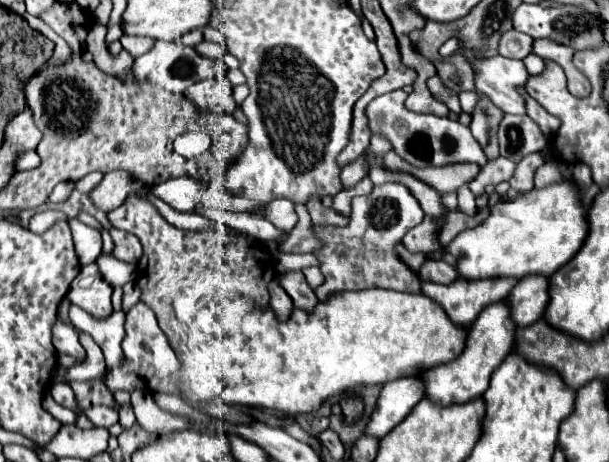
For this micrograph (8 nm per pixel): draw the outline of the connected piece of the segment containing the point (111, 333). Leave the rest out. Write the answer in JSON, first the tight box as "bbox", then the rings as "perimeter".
{"bbox":[68,305,126,367],"perimeter":[[[70,305],[68,315],[70,315],[70,321],[72,321],[74,327],[78,327],[80,331],[84,331],[90,337],[96,339],[96,343],[102,349],[102,353],[106,357],[106,363],[110,367],[120,363],[120,355],[122,355],[120,343],[126,335],[126,331],[124,331],[126,313],[124,311],[114,311],[108,319],[96,321],[96,319],[92,319],[92,315],[88,315],[78,305]]]}

